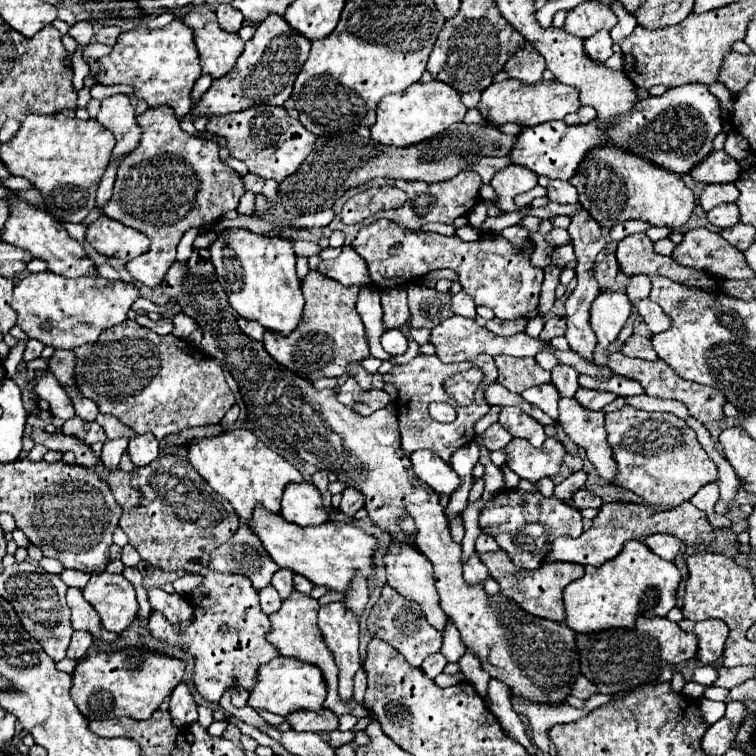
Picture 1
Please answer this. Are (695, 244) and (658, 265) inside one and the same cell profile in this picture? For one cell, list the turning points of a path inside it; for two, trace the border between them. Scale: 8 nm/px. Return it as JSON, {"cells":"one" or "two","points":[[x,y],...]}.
{"cells":"two","points":[[673,256],[677,263],[700,269],[702,272],[709,272],[718,278],[722,278],[723,281]]}

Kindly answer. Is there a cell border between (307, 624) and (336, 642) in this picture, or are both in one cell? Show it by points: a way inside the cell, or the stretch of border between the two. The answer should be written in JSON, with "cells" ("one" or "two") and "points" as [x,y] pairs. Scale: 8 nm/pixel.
{"cells":"two","points":[[320,607],[318,610],[318,626],[321,630],[323,641],[327,649],[333,654],[336,666],[338,667],[337,690],[340,697]]}

